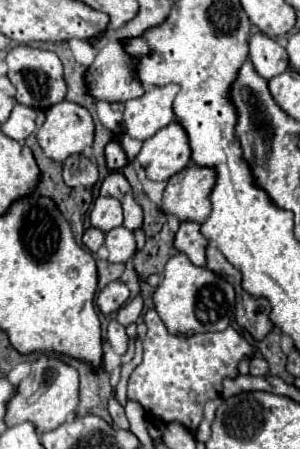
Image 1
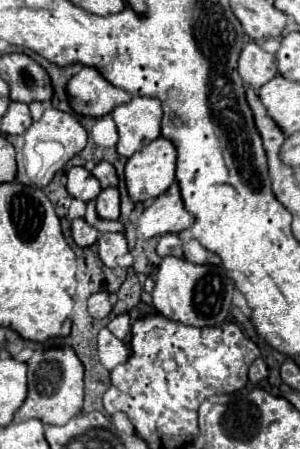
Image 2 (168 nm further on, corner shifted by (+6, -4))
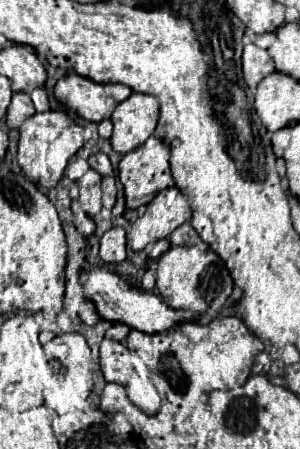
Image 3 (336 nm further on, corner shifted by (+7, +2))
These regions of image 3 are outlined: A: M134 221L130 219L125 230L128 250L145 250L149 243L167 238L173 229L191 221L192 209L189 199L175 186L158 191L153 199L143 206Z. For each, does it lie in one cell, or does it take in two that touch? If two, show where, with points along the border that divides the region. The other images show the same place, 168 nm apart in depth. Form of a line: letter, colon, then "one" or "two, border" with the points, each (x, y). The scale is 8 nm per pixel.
A: one

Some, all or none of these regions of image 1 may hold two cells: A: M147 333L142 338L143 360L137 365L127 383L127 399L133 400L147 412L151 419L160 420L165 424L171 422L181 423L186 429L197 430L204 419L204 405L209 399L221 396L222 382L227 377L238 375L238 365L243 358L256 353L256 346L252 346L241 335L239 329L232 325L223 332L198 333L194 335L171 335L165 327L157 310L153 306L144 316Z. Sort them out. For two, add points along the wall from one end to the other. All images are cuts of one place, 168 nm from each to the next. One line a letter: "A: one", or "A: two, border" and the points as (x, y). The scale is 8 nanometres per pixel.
A: one

